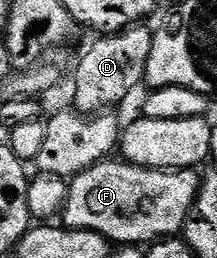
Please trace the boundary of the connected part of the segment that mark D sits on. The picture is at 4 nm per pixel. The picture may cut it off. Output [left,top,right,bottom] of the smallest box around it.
[74,23,153,115]

